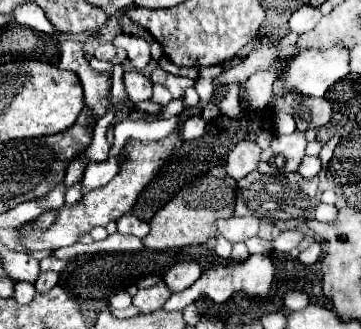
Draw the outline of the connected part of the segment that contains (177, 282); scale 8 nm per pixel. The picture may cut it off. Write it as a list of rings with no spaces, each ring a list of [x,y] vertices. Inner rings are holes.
[[[178,262],[166,272],[164,282],[170,292],[182,292],[188,286],[192,286],[200,276],[202,268],[196,262]]]

